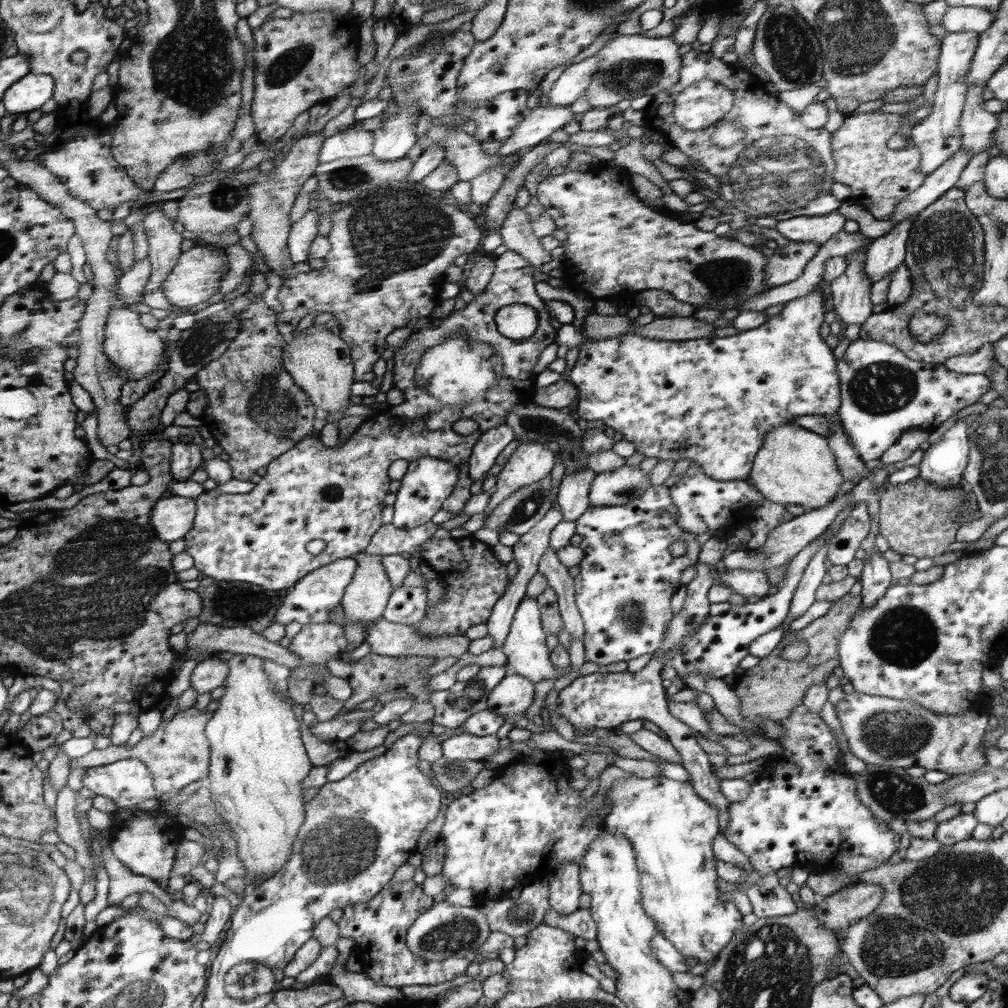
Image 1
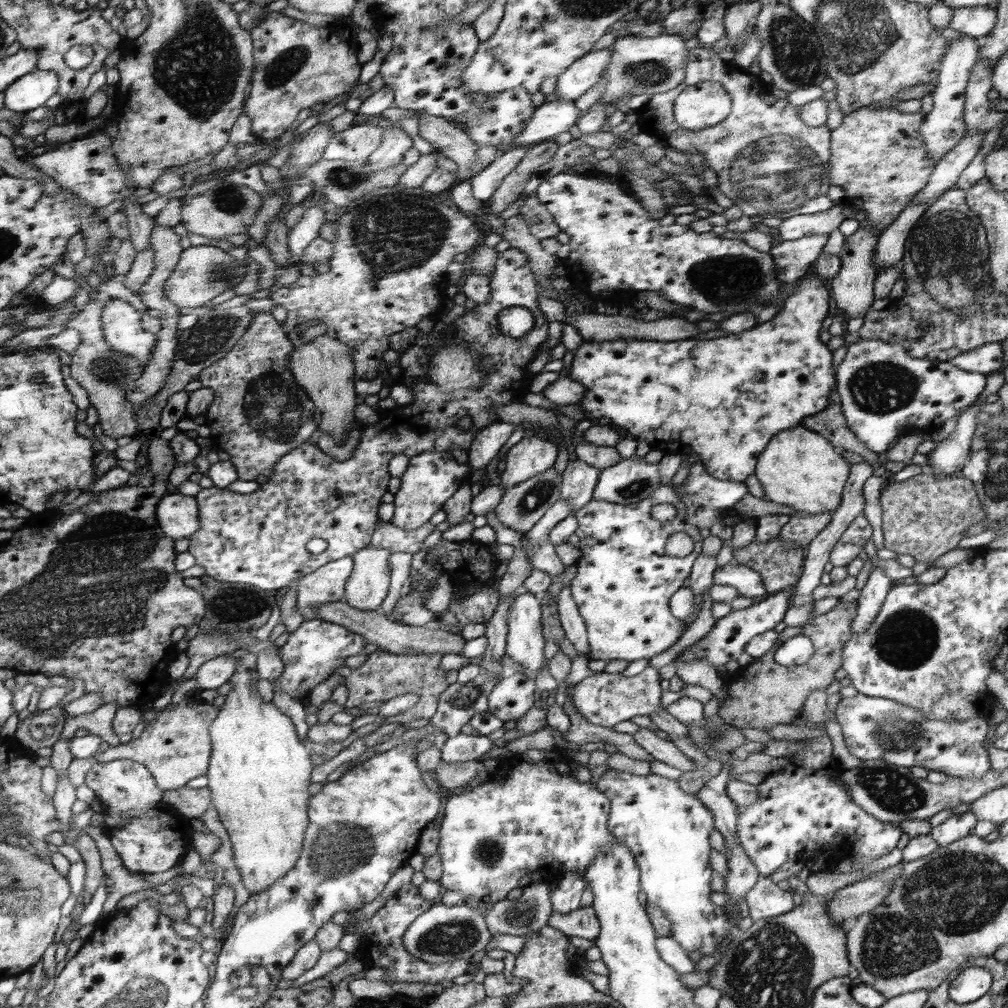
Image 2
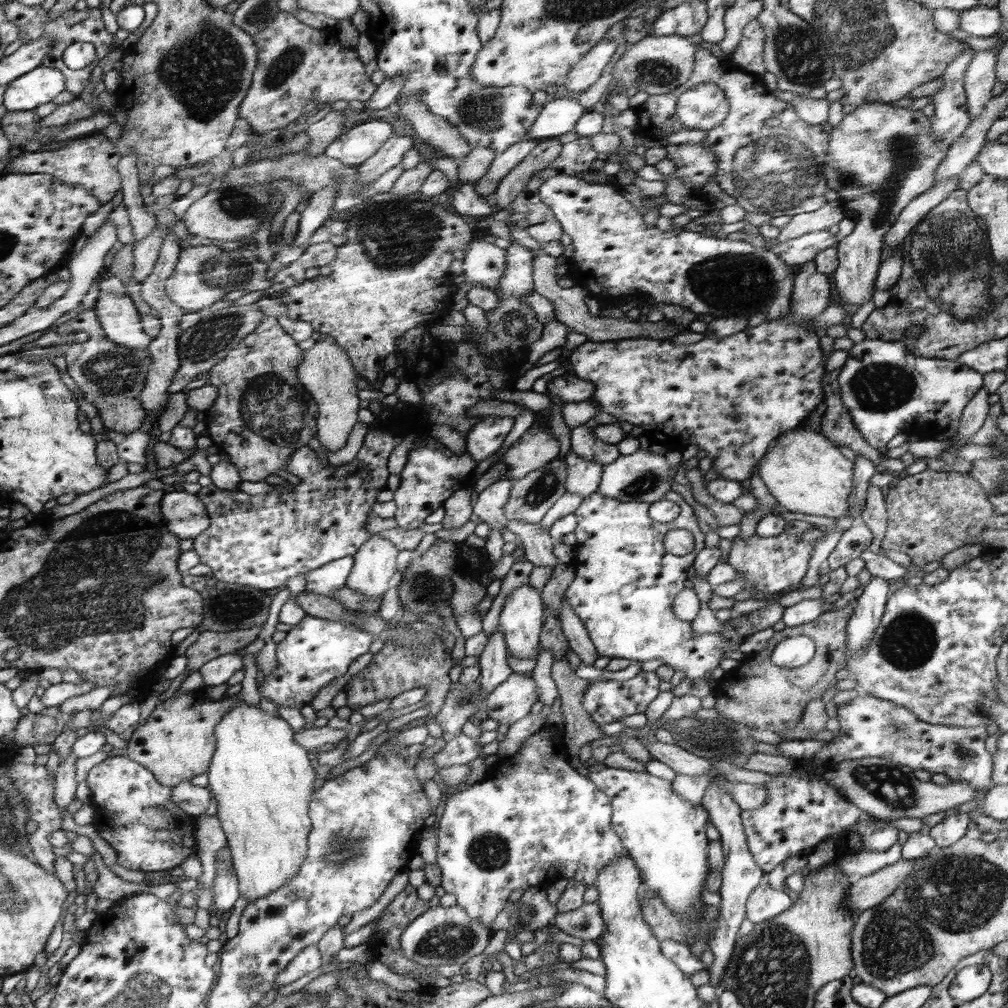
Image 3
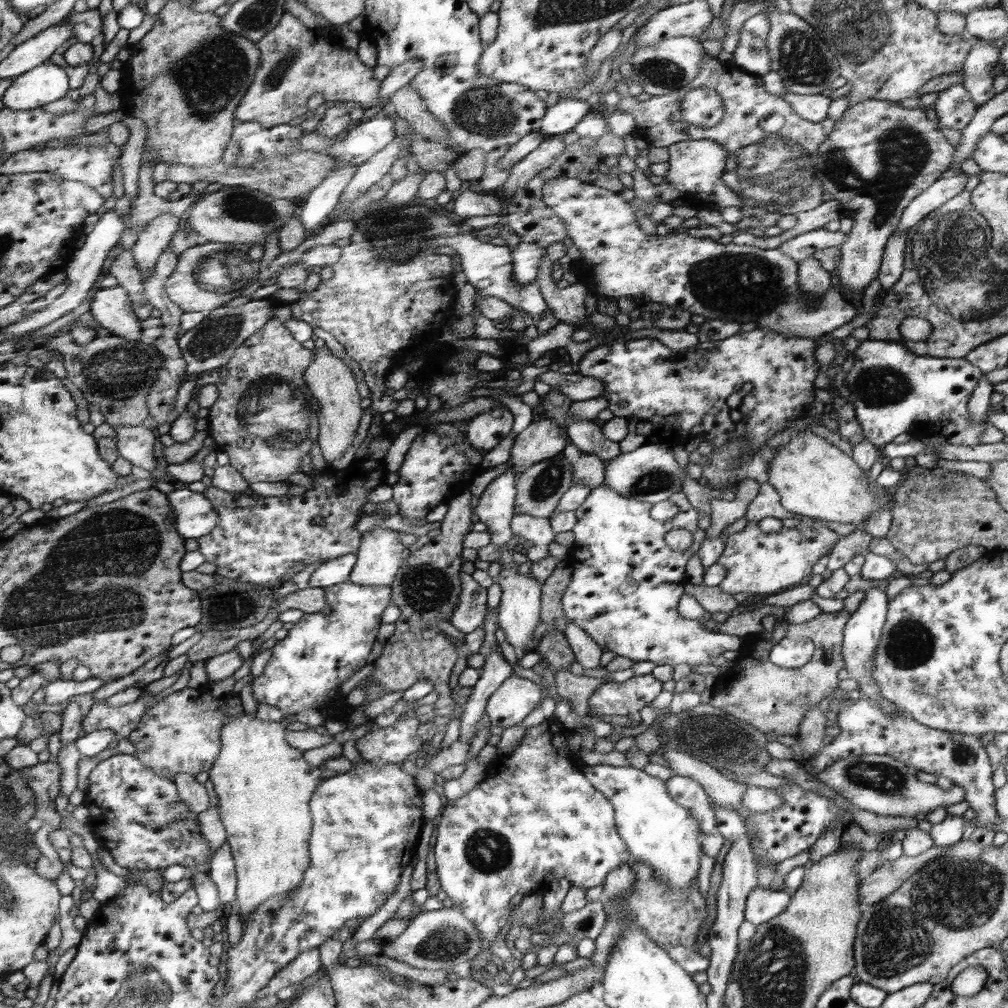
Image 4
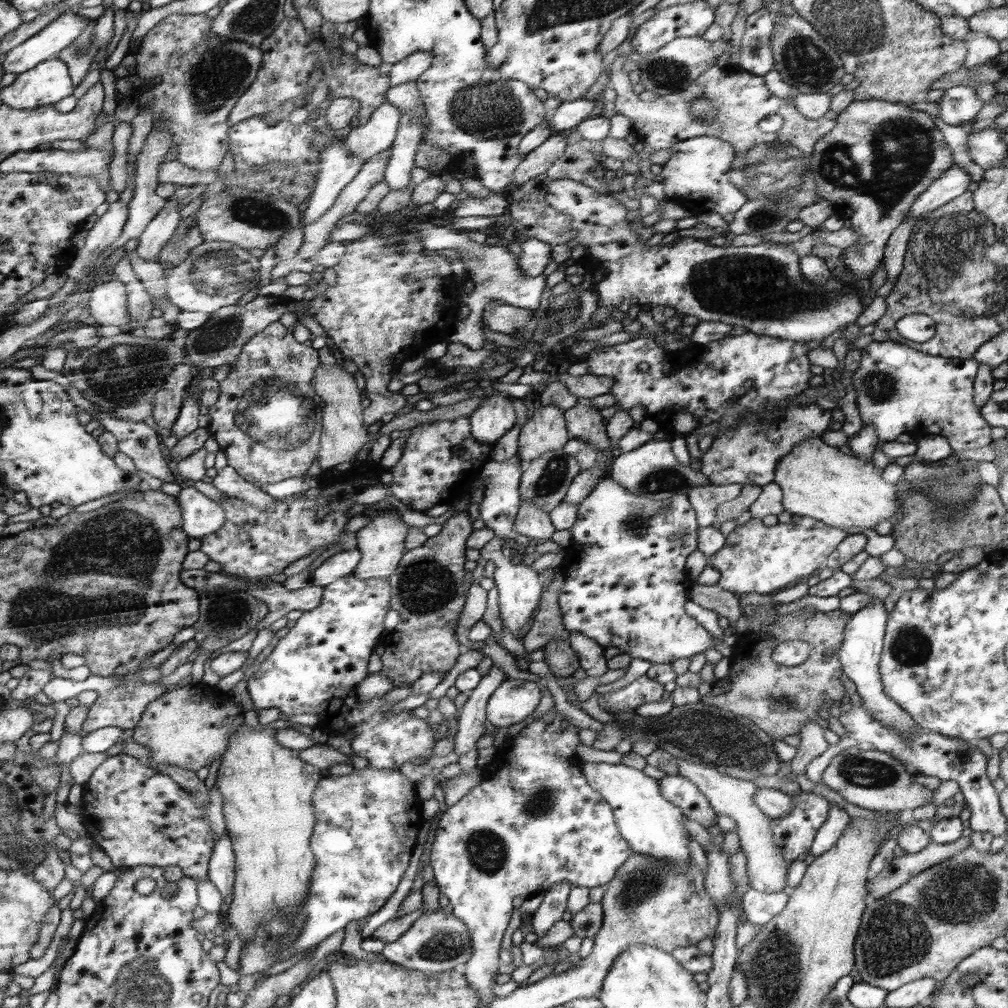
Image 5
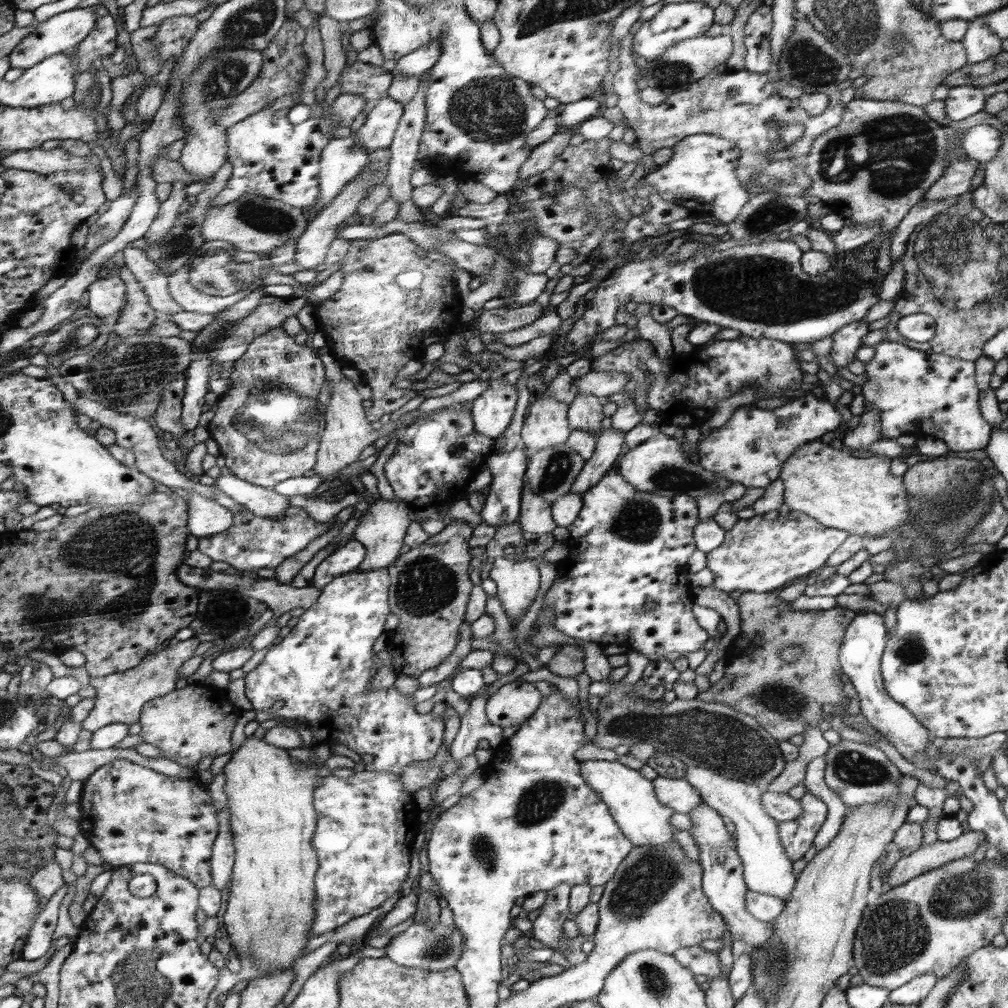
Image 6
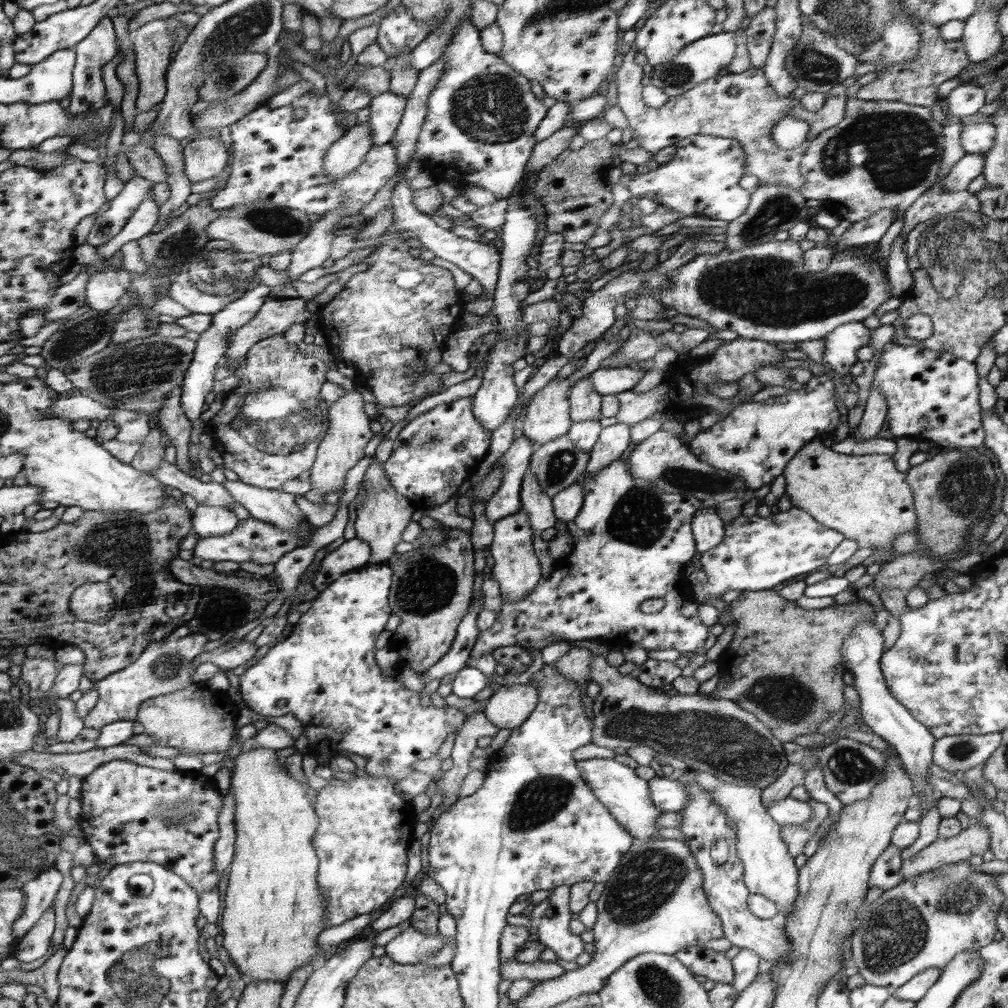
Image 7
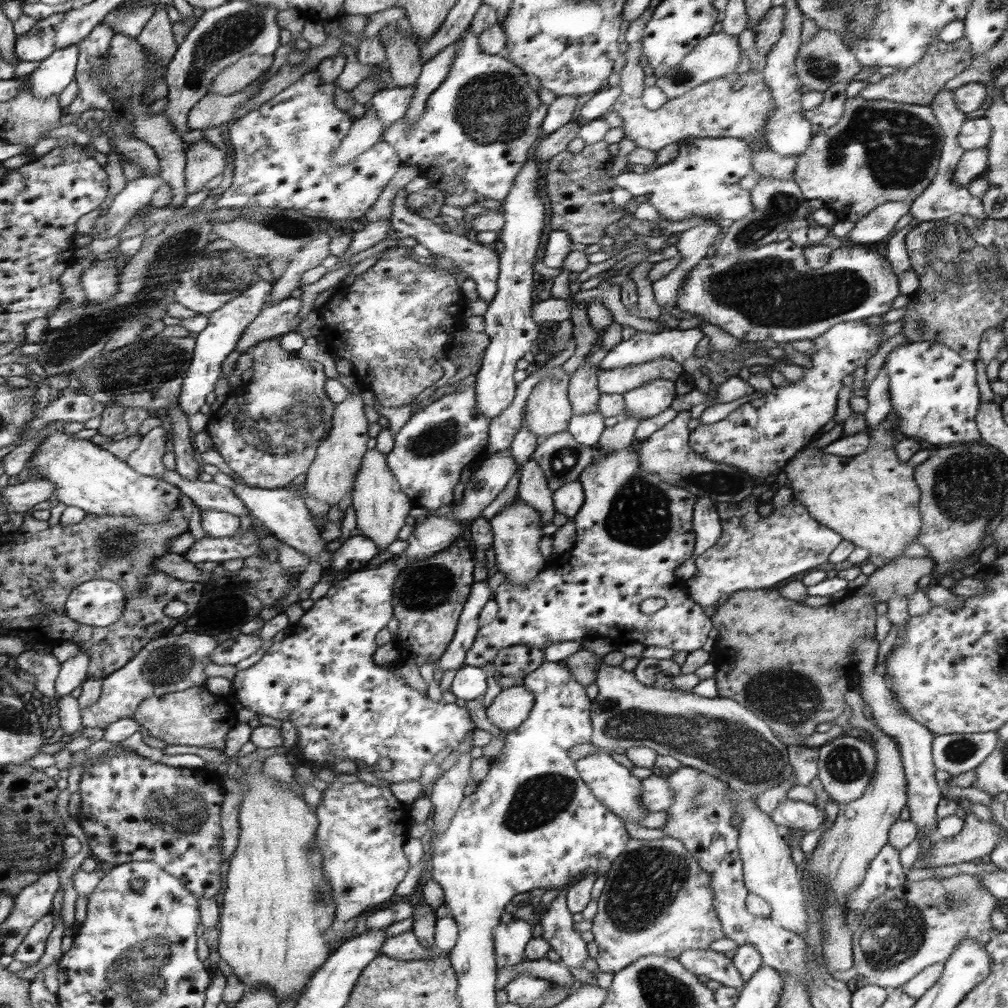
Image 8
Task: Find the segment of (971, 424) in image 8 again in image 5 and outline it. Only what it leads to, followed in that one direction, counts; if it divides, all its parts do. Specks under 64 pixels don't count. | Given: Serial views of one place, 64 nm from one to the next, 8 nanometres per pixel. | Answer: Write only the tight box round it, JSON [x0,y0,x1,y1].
[853,341,993,450]

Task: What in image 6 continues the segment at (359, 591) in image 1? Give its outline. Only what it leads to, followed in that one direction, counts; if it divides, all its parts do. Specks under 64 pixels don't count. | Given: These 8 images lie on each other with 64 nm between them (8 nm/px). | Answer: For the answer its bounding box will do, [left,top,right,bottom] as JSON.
[353,497,413,571]

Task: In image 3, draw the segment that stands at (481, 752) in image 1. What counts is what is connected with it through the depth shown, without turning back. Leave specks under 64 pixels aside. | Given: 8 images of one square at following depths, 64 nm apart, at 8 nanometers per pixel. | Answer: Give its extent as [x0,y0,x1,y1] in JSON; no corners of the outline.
[434,734,484,770]

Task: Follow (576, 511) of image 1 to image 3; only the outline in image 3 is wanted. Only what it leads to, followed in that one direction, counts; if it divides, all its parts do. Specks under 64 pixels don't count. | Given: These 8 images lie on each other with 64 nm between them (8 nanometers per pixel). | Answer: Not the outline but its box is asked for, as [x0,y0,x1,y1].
[565,449,603,499]

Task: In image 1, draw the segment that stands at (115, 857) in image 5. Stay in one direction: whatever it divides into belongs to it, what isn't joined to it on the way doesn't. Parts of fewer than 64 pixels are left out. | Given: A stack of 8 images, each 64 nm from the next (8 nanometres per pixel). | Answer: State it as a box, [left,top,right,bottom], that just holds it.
[83,759,183,889]

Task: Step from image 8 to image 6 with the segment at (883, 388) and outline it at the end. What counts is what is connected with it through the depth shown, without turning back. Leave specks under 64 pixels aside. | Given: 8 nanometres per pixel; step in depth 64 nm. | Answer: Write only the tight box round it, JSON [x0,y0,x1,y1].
[842,407,883,452]

